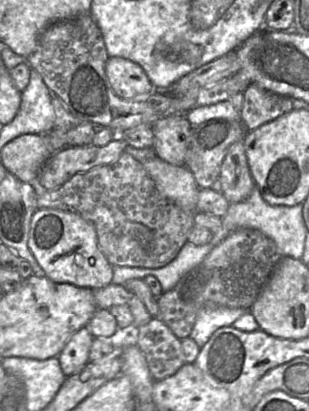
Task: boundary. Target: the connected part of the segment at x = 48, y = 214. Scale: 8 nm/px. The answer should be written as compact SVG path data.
M37 209L31 218L28 246L44 275L56 283L97 289L112 282L113 265L99 248L94 225L75 212Z

